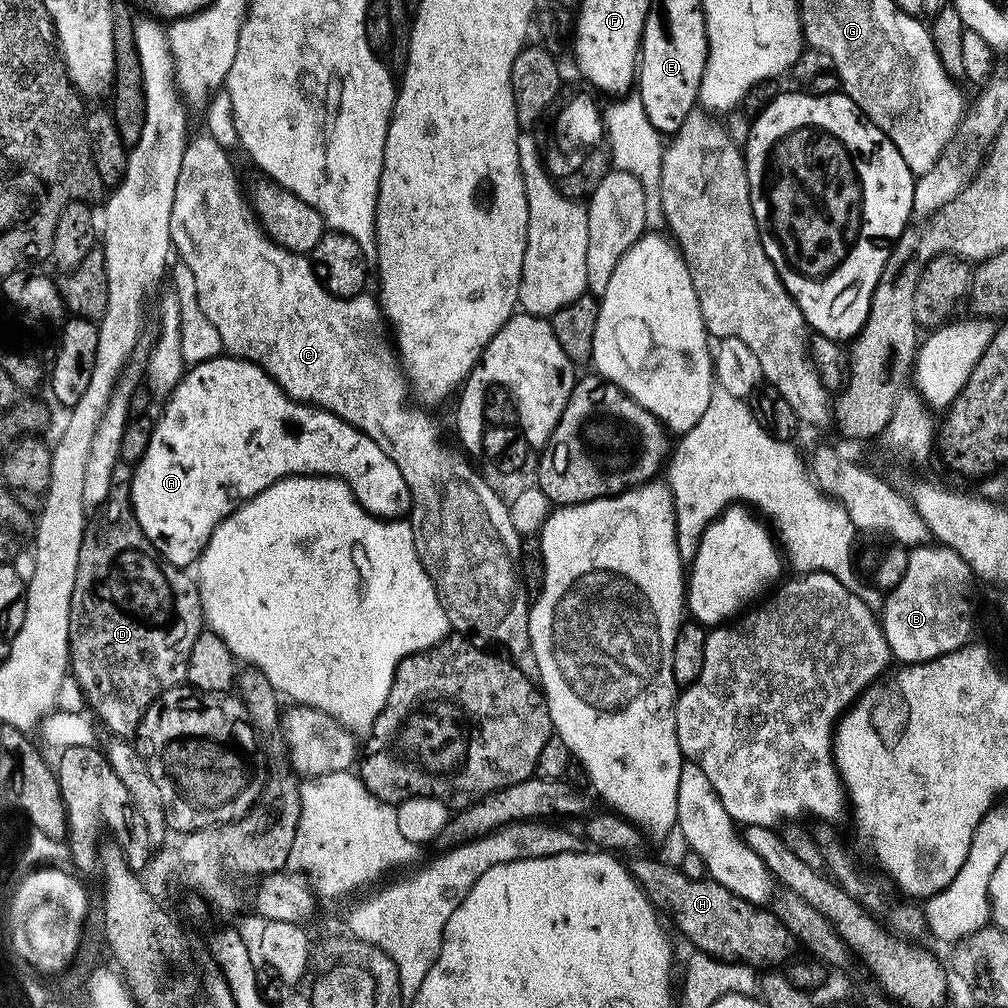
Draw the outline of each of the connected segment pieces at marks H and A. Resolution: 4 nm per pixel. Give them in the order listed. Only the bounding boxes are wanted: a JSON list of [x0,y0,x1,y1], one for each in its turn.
[[627,855,793,966],[132,354,412,570]]

